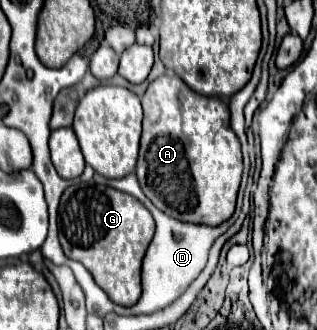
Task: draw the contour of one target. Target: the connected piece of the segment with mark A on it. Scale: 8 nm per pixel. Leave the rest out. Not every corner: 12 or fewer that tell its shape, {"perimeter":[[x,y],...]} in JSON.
{"perimeter":[[144,97],[136,177],[168,217],[220,225],[242,177],[218,97]]}

